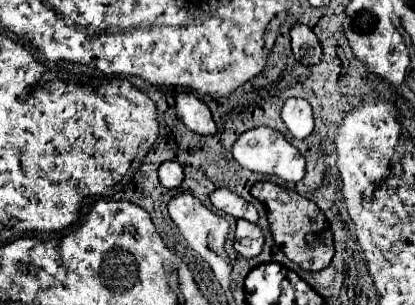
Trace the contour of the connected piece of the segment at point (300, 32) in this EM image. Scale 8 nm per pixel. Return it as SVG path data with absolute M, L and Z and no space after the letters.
M294 24L290 30L290 38L292 38L292 52L294 58L304 64L304 66L312 66L320 62L320 42L316 38L316 34L306 26L306 24Z

